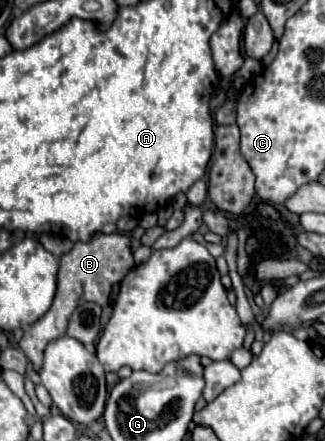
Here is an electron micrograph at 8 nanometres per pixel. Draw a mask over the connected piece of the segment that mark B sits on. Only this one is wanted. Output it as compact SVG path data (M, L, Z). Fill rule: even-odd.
M95 232L89 242L77 242L71 248L71 252L61 256L59 274L57 274L57 294L55 294L53 306L41 320L37 320L37 324L31 326L31 330L25 332L25 336L19 342L19 348L35 364L35 370L41 368L45 346L51 340L57 340L65 334L67 320L69 320L73 308L77 308L77 304L83 304L89 300L97 302L99 306L105 306L109 300L109 294L111 294L111 286L115 282L121 282L123 276L133 266L135 266L135 262L133 262L133 252L131 252L131 240L129 240L129 236L119 234L119 232L113 232L113 234Z

